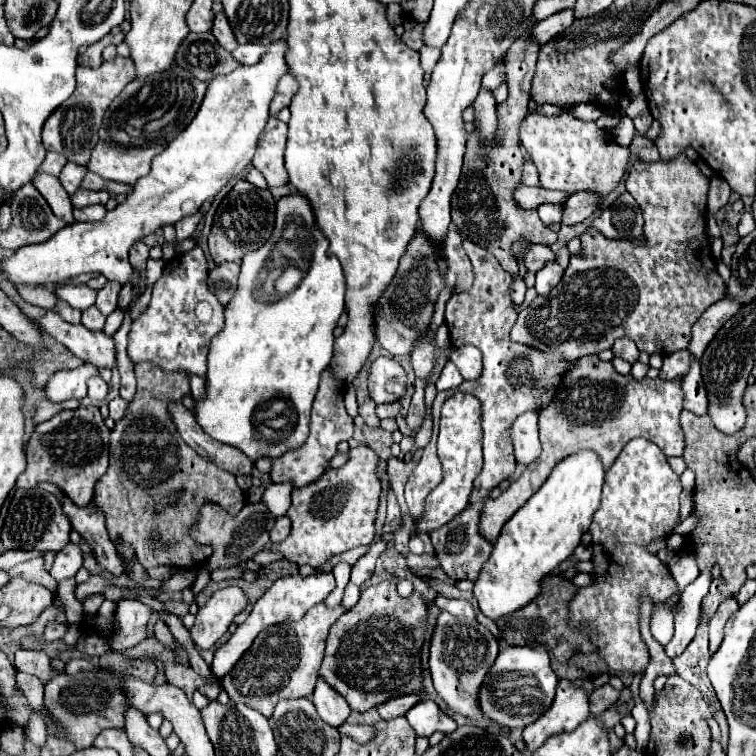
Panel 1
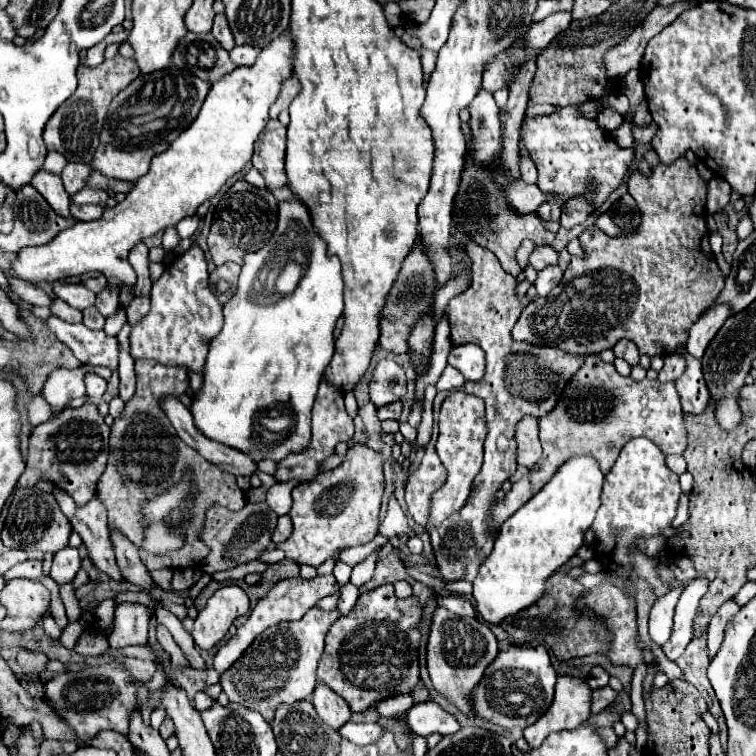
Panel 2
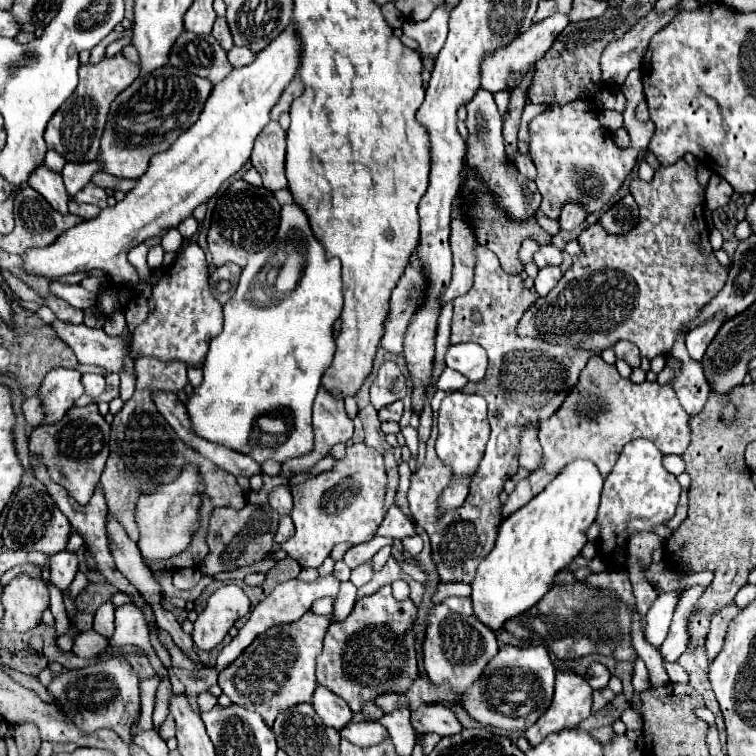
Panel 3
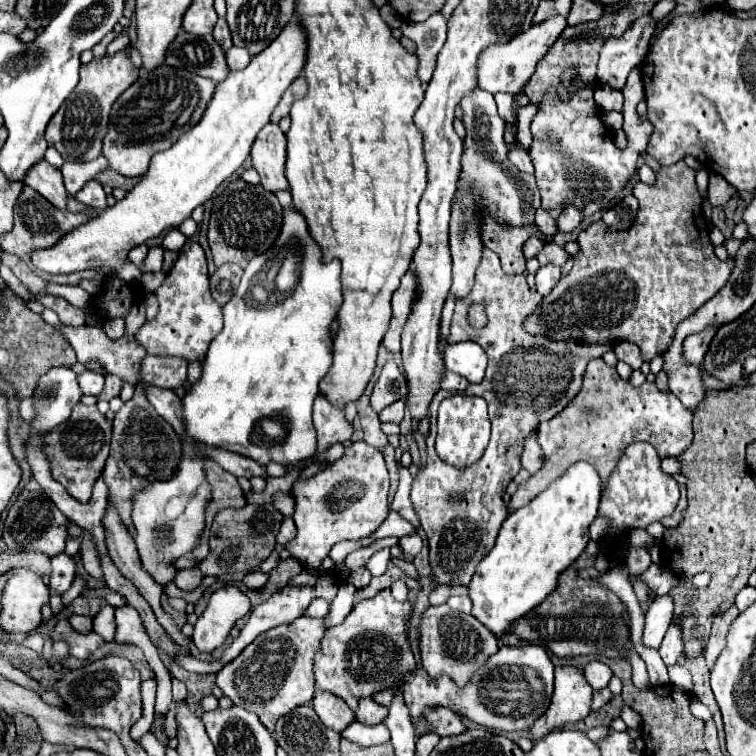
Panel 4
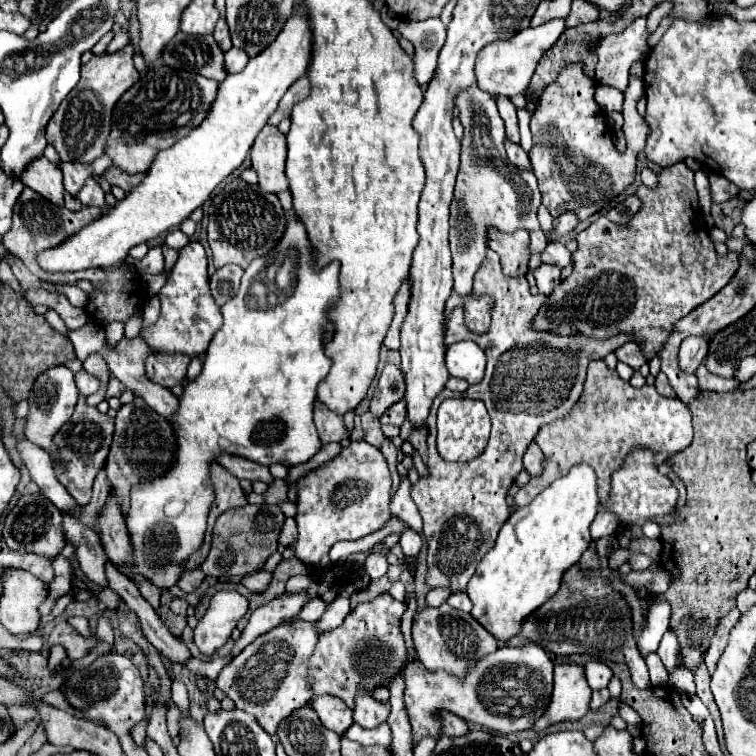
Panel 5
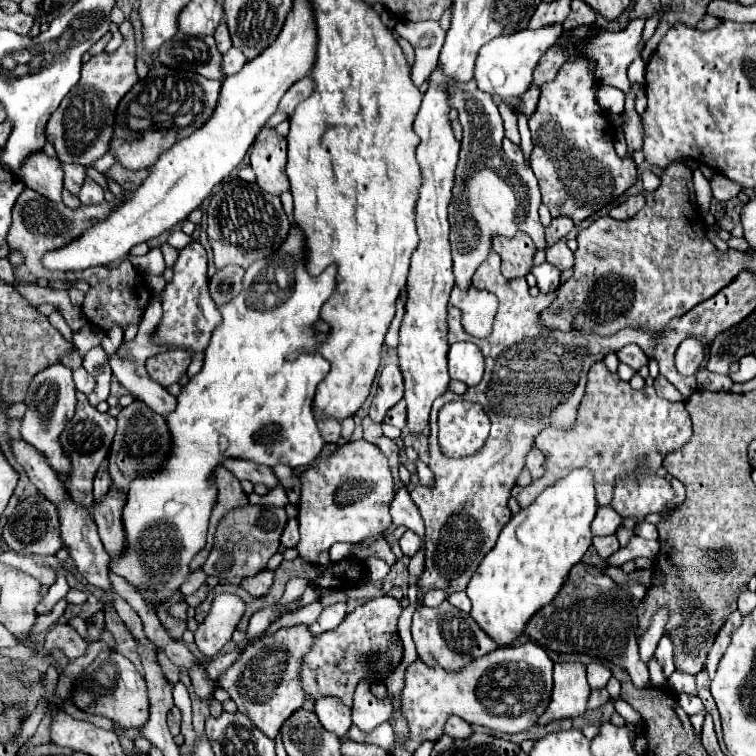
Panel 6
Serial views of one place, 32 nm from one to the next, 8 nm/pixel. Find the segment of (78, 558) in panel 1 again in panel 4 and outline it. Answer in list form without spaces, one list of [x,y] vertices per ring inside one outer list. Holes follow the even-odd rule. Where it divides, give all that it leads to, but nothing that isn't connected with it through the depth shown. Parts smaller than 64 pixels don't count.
[[[58,554],[52,558],[52,578],[50,578],[50,588],[56,590],[58,594],[64,594],[72,580],[76,576],[76,566],[74,566],[74,560],[66,554]]]

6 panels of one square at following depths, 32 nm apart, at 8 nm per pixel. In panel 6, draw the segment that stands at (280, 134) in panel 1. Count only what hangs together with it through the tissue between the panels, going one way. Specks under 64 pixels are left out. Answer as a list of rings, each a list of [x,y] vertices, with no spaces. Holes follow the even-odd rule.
[[[268,128],[268,130],[262,130],[256,136],[256,140],[254,140],[252,148],[250,148],[250,166],[252,166],[254,174],[256,174],[256,184],[264,192],[274,194],[274,196],[280,196],[282,192],[286,192],[290,188],[288,176],[284,172],[284,168],[286,168],[286,138],[278,136],[276,130]]]

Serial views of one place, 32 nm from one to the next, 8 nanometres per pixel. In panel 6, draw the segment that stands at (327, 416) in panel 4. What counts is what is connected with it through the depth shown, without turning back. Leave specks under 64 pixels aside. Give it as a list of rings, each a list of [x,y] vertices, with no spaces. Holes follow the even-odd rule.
[[[324,418],[318,422],[318,428],[320,428],[320,434],[324,436],[326,442],[338,442],[340,440],[340,428],[342,428],[340,422]]]

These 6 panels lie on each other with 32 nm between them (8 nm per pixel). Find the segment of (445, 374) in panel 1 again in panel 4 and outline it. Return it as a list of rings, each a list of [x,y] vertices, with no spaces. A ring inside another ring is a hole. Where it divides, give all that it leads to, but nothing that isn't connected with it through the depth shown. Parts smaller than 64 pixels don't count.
[[[446,372],[444,380],[442,380],[442,388],[450,390],[450,392],[464,392],[468,386],[468,380],[464,380],[462,376],[456,376],[452,372]]]

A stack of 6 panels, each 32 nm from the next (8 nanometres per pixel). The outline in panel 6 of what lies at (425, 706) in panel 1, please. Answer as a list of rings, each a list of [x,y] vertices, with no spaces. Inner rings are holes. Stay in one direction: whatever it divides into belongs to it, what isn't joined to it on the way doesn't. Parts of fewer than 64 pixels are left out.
[[[450,716],[444,726],[444,734],[452,736],[452,738],[468,738],[472,734],[472,728],[468,722],[460,720],[458,716]]]

